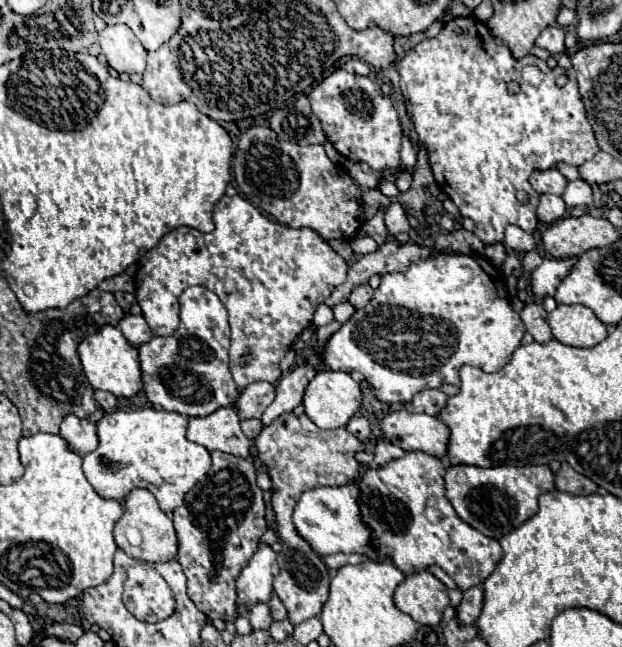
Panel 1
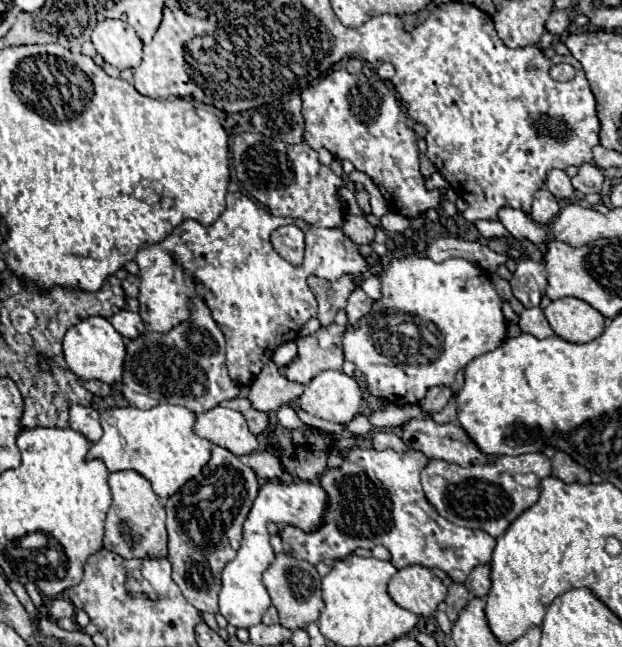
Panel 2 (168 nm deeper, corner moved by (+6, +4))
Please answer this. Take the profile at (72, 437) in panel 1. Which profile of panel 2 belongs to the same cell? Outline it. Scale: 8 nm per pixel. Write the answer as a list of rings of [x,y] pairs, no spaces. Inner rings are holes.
[[[72,405],[70,407],[70,427],[74,431],[80,431],[92,443],[96,443],[104,433],[100,427],[100,413],[92,407]]]

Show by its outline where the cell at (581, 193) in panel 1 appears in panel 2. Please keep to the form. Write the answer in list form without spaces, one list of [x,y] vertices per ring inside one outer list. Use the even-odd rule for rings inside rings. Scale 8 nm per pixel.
[[[584,163],[584,165],[580,167],[580,171],[578,171],[578,175],[572,179],[572,185],[574,185],[580,193],[588,195],[588,193],[600,193],[604,181],[606,181],[604,169],[596,167],[594,163]]]

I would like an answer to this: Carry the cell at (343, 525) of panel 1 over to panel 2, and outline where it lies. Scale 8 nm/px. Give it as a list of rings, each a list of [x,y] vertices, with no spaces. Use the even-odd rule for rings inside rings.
[[[294,479],[292,483],[266,481],[260,487],[258,497],[244,521],[238,555],[222,571],[222,589],[218,595],[218,603],[220,603],[220,613],[226,617],[230,625],[244,629],[258,625],[262,621],[262,615],[270,607],[270,595],[262,583],[262,573],[274,561],[274,551],[270,547],[270,535],[266,525],[274,521],[280,525],[300,525],[302,529],[312,531],[316,529],[316,525],[322,523],[324,509],[326,509],[326,493],[316,481],[312,483],[300,479]]]

